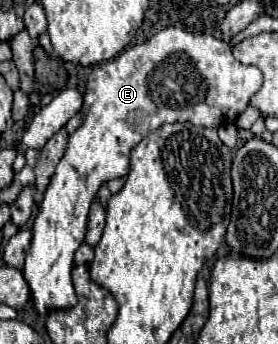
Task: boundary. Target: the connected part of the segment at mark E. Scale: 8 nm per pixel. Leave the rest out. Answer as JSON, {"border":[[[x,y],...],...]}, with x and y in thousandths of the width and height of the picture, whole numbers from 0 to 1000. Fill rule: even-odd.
{"border":[[[644,78],[579,84],[514,131],[450,142],[414,172],[356,183],[327,201],[313,259],[299,276],[306,299],[291,311],[306,352],[255,392],[234,451],[212,468],[183,515],[183,532],[155,567],[140,619],[119,648],[112,724],[83,776],[83,805],[112,840],[119,898],[133,904],[147,927],[162,927],[183,904],[248,898],[277,887],[277,863],[270,863],[270,840],[255,817],[255,782],[263,782],[263,741],[306,695],[320,596],[342,578],[363,532],[406,515],[442,515],[464,497],[471,433],[601,352],[608,358],[694,358],[694,363],[759,369],[759,375],[781,375],[802,358],[838,358],[853,334],[881,323],[903,276],[924,270],[932,253],[939,253],[939,206],[924,206],[924,195],[853,183],[853,172],[838,172],[824,125],[809,125],[802,113],[773,113],[766,102],[687,96]]]}

